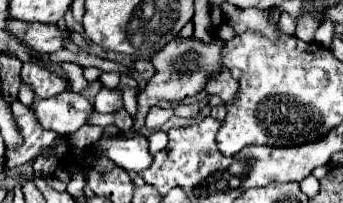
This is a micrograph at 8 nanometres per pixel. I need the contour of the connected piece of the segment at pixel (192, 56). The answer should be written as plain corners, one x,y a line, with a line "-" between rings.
175,37
173,41
169,41
151,61
157,69
155,77
137,95
137,115
133,117
133,131
139,131
143,127
145,117
155,103
179,101
179,99
185,99
185,97
191,97
191,95
197,95
199,91
203,91
207,77
223,67
221,49
223,49
223,41
201,43
197,39
181,39
181,37

